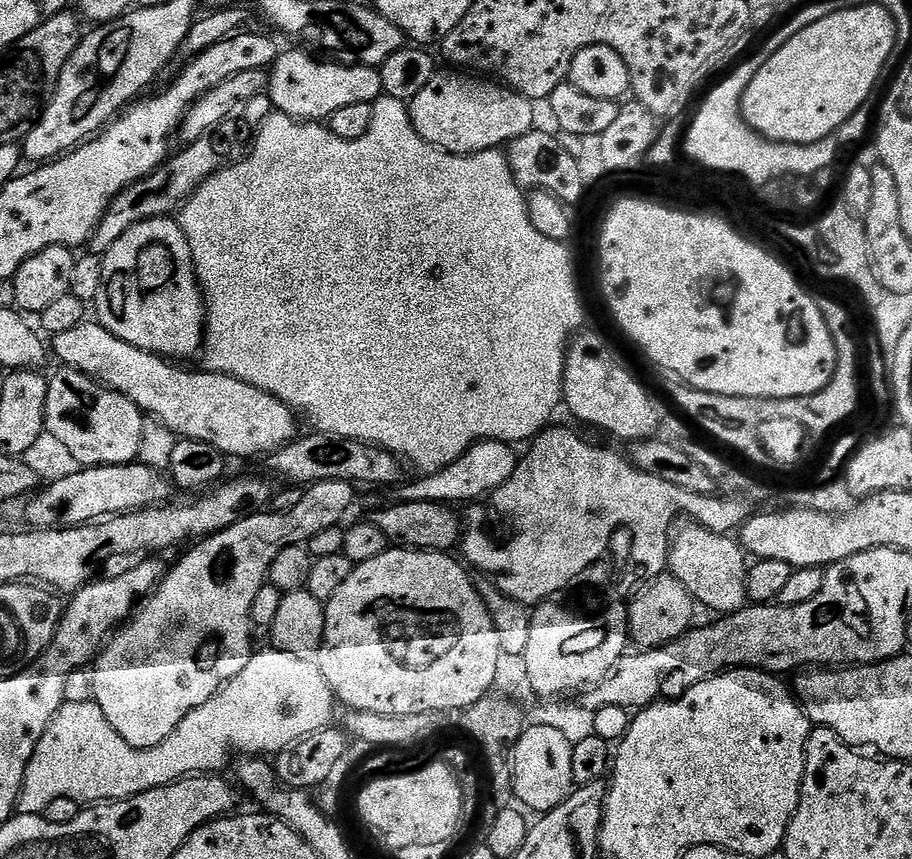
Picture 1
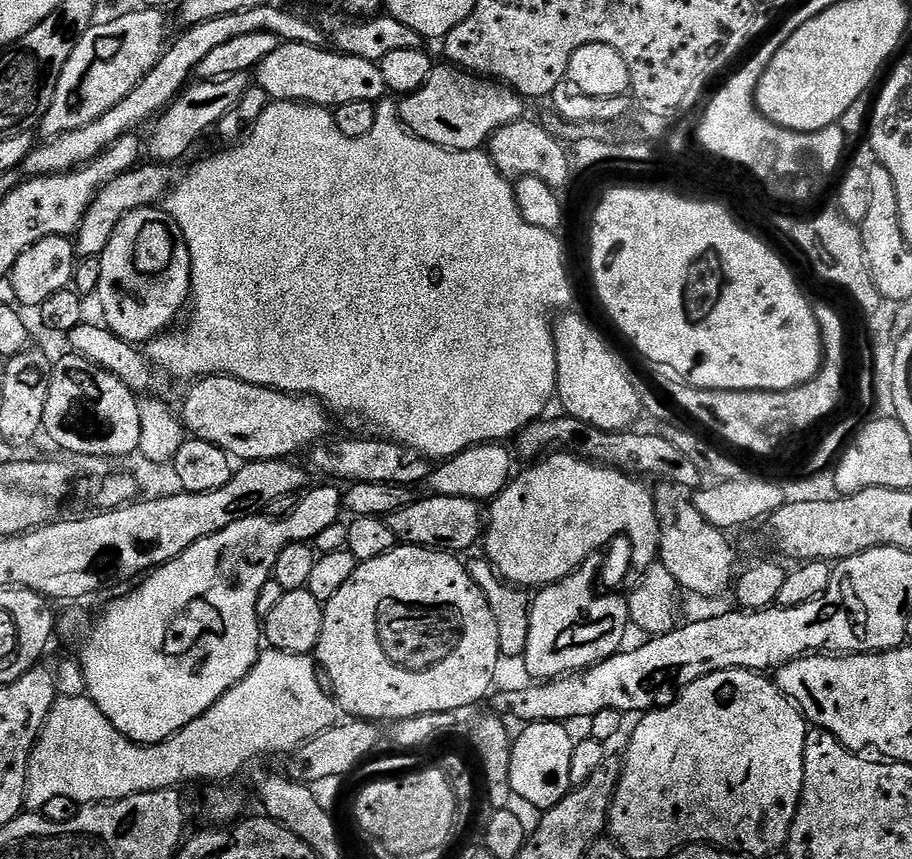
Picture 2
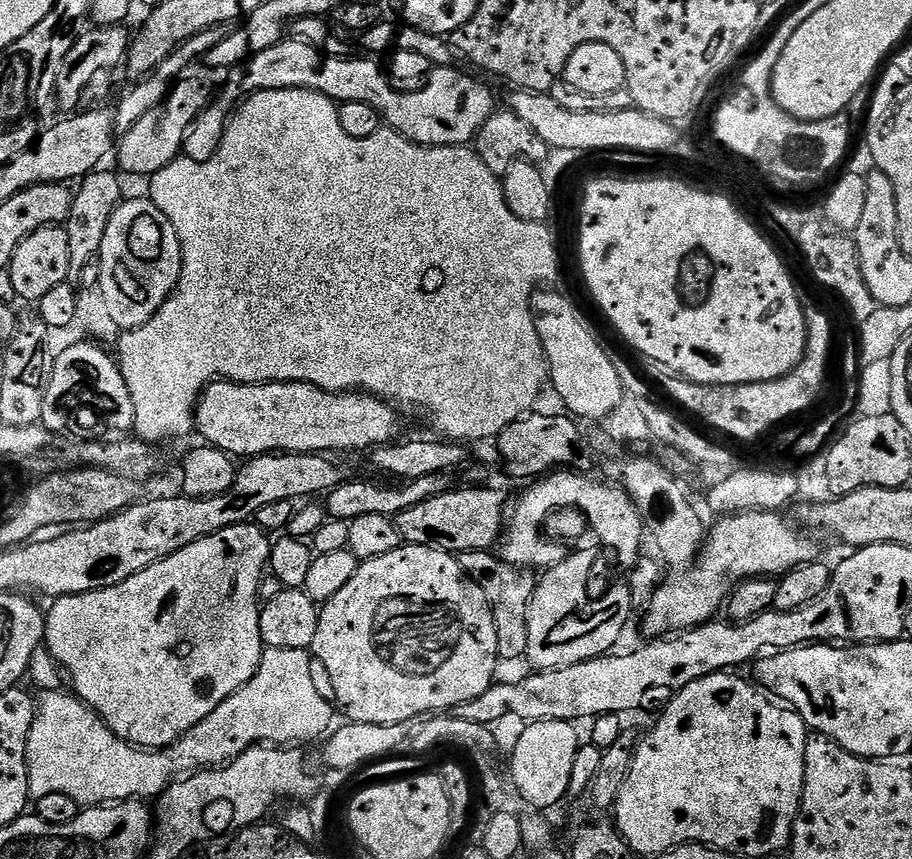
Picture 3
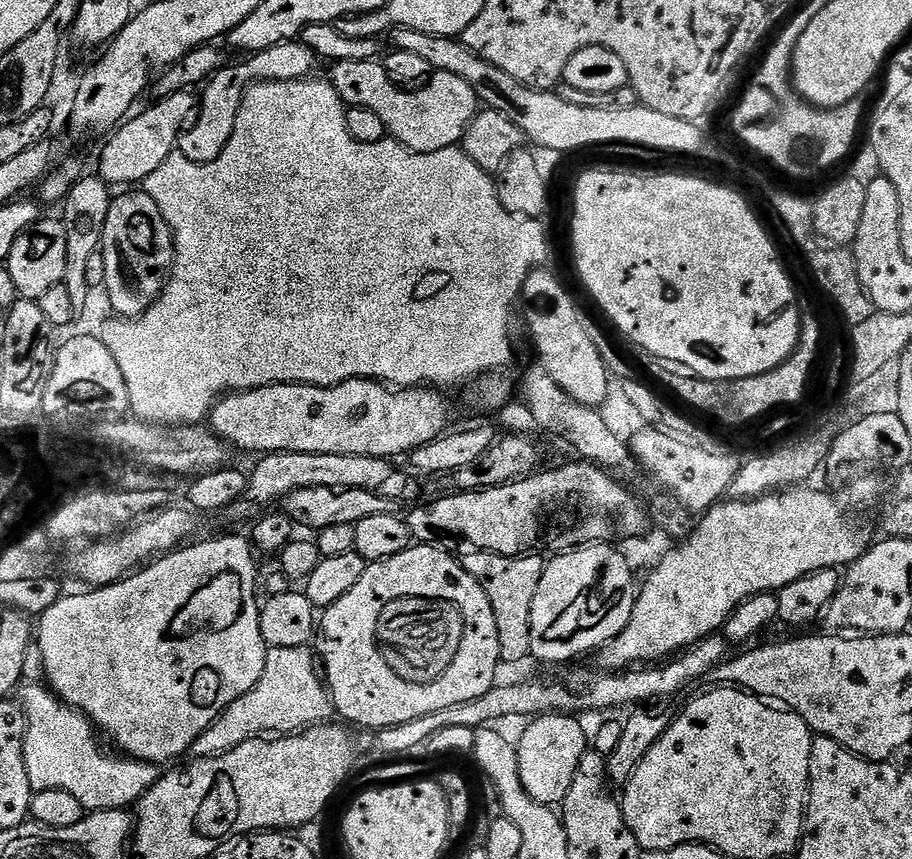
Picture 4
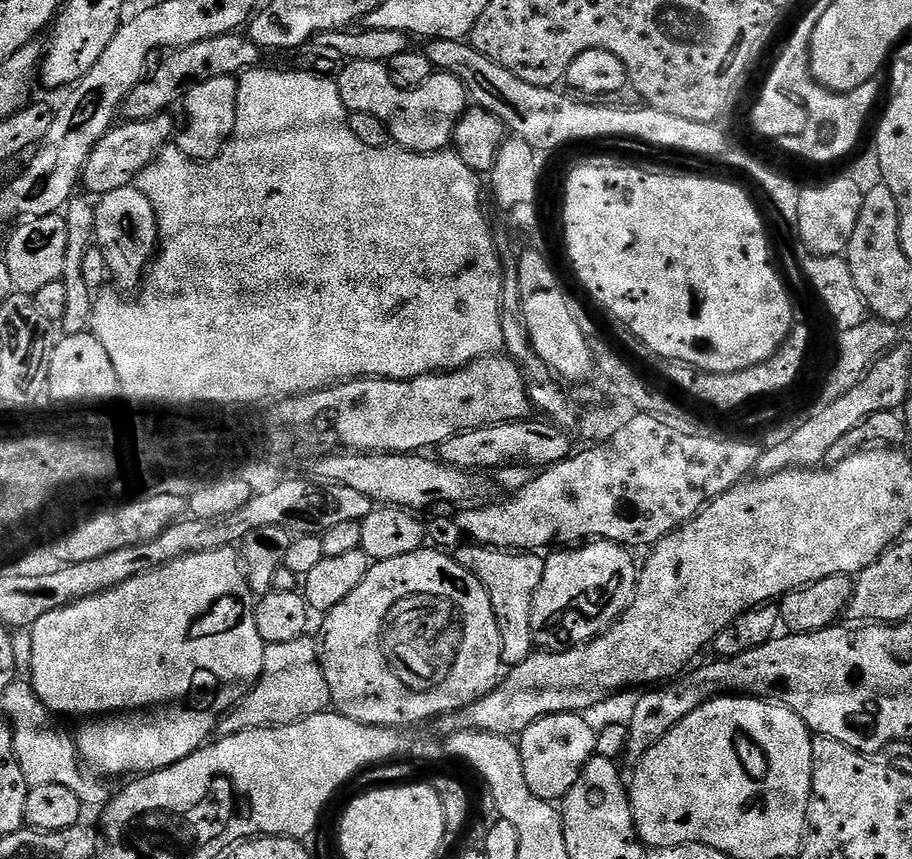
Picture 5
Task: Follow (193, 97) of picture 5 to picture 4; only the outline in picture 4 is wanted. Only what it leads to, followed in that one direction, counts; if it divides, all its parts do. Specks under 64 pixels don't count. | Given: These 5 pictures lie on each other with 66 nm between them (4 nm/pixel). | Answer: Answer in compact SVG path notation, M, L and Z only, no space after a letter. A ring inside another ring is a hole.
M277 41L270 47L266 47L256 53L251 53L248 60L242 64L226 64L223 68L215 73L211 80L207 81L207 84L203 87L202 100L198 102L196 115L194 121L196 122L187 127L180 136L178 141L179 153L189 158L190 161L198 162L199 164L205 164L208 161L214 161L220 157L222 150L226 146L226 142L229 141L230 134L233 133L234 122L237 118L237 111L240 109L241 99L244 97L248 86L251 83L260 81L286 81L303 79L310 73L314 74L318 66L320 66L320 59L318 56L312 54L311 51L300 41Z

